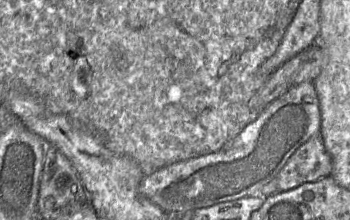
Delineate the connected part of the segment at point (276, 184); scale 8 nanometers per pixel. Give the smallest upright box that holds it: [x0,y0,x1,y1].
[262,133,332,196]

